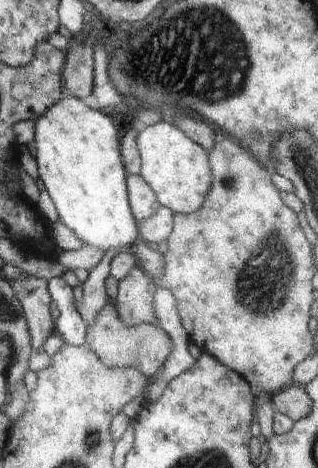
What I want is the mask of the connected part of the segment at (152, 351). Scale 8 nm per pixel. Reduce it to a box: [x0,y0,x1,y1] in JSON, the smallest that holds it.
[86,300,174,378]

